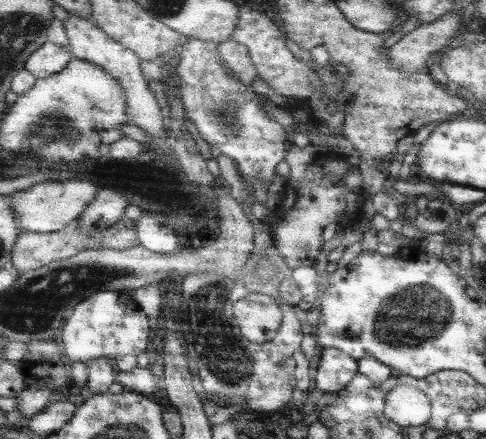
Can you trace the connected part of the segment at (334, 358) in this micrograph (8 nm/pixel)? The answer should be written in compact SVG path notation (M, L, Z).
M318 349L316 355L319 358L319 362L317 362L317 368L315 368L313 384L315 384L315 389L323 393L337 393L357 375L356 359L343 354L340 350Z

